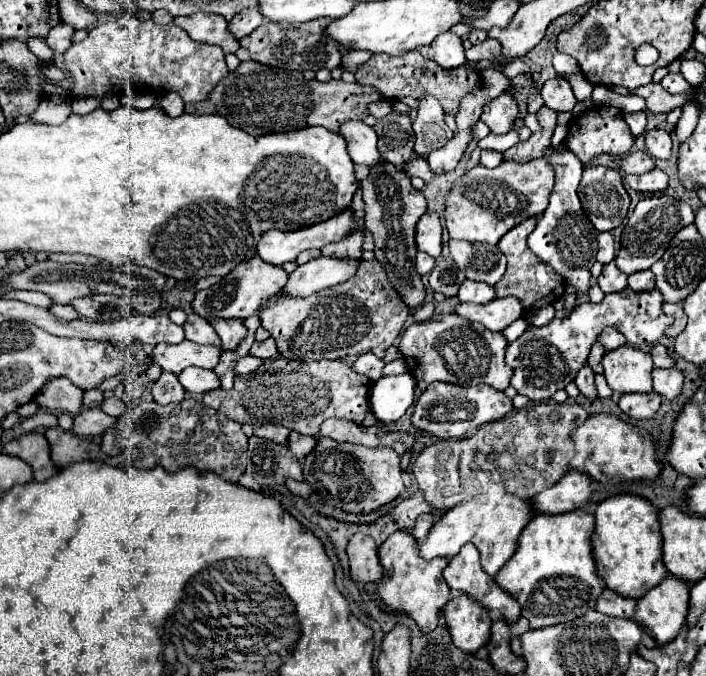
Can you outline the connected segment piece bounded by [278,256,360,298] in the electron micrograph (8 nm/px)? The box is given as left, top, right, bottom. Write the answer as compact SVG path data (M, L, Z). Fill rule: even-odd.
M330 256L314 258L304 266L298 266L290 274L288 284L280 290L278 296L290 294L290 296L306 298L318 290L350 280L356 274L358 266L360 260L354 258L330 258Z

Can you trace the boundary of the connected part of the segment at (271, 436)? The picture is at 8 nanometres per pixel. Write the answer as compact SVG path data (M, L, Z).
M272 424L254 426L254 436L266 438L266 440L278 442L278 444L288 444L288 434L290 434L290 430L284 426L272 426Z

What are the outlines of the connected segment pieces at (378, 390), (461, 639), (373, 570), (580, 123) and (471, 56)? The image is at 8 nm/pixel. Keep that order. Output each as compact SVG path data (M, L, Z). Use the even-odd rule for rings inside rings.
M408 372L398 376L384 376L372 384L370 410L382 422L396 422L414 404L416 380Z
M454 596L442 608L452 642L468 654L474 654L490 638L492 620L488 612L470 596Z
M358 532L350 538L348 548L346 548L348 560L350 560L350 578L354 582L378 582L384 574L376 544L370 536Z
M598 106L598 108L592 108L592 110L576 116L570 122L564 144L568 146L568 150L572 150L582 160L582 164L586 164L590 158L594 158L598 154L610 154L610 156L628 154L628 150L634 144L634 136L622 118L622 110L610 108L610 106Z
M486 38L484 42L472 46L470 50L466 50L466 58L468 62L478 62L478 60L492 60L500 54L500 42Z

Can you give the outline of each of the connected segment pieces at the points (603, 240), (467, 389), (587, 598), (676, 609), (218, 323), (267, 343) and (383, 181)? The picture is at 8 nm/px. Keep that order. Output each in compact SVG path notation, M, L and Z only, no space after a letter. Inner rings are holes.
M612 232L598 234L598 262L608 264L614 260L614 236Z
M434 382L416 400L414 414L410 420L416 430L422 430L422 432L428 432L428 434L434 434L434 436L446 440L446 438L470 436L482 424L502 420L512 410L514 410L512 400L504 392L498 392L486 384L482 384L482 386L454 386L448 382Z
M582 508L554 516L536 514L518 536L518 550L496 574L496 584L518 600L532 630L564 624L594 610L602 582L592 558L592 532L594 516Z
M668 576L638 600L634 620L638 620L658 646L672 642L686 624L688 590L686 582Z
M208 318L208 322L216 330L216 334L220 336L224 350L234 350L242 342L242 338L246 336L246 328L244 328L242 320L238 320L238 318L232 318L232 320Z
M268 338L268 340L264 340L264 342L254 342L248 354L254 356L254 358L260 358L260 360L270 360L270 358L274 358L274 356L278 354L278 350L276 350L274 340Z
M380 162L376 166L370 168L370 174L368 178L362 182L362 196L364 196L364 226L366 230L374 236L374 254L376 254L376 260L382 264L382 268L386 270L388 274L388 282L394 286L394 290L398 292L398 296L402 298L402 302L408 306L408 308L418 308L424 304L424 298L426 298L426 288L422 284L422 278L420 274L416 272L416 240L414 240L414 234L416 234L416 224L418 220L422 218L422 214L426 212L426 198L422 192L418 192L412 184L410 184L410 178L402 172L402 170L396 170L394 164L390 162Z

